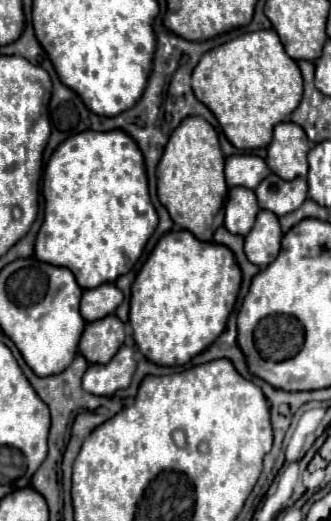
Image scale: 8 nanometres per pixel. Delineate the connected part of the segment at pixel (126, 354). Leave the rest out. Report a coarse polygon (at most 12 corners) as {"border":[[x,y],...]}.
{"border":[[121,347],[105,365],[89,365],[83,389],[111,397],[133,377],[135,349]]}

